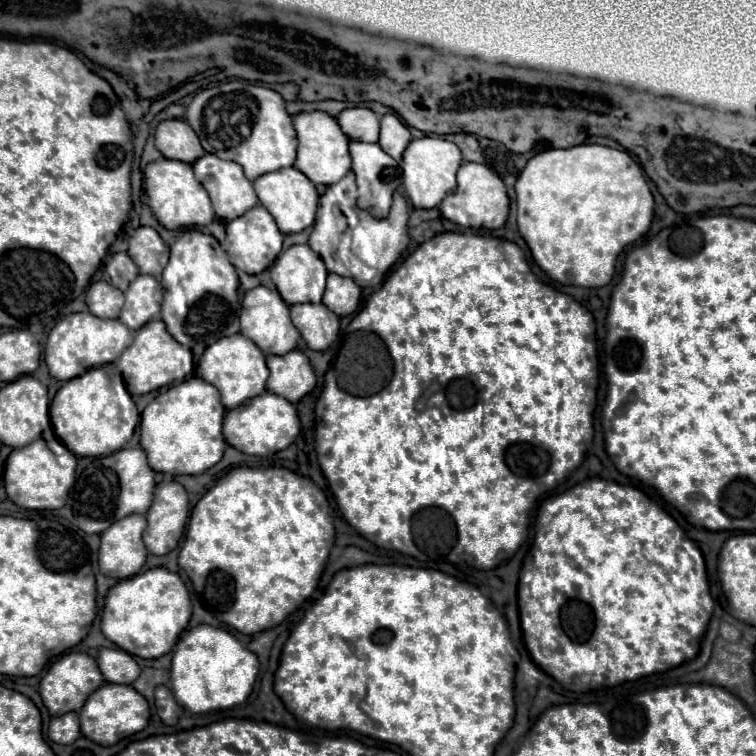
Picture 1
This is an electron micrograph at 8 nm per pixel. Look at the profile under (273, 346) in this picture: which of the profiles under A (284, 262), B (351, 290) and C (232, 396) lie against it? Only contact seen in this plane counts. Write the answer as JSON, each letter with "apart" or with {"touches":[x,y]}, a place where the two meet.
{"A":{"touches":[282,297]},"B":"apart","C":{"touches":[253,342]}}

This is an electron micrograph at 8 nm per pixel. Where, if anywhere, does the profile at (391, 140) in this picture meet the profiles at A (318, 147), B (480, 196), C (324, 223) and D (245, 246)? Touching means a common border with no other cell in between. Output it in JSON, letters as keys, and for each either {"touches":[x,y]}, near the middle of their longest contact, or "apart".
{"A":"apart","B":"apart","C":"apart","D":"apart"}

